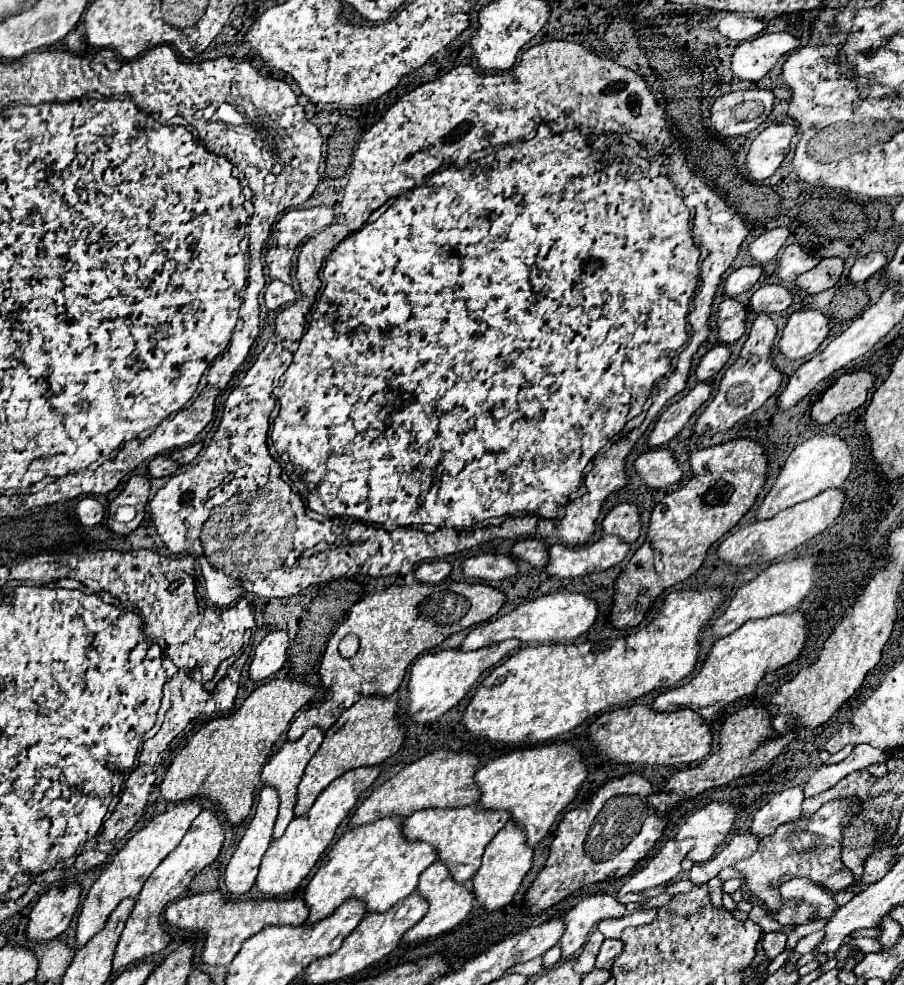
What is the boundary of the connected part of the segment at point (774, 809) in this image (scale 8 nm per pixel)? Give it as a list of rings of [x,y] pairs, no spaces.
[[[789,787],[777,795],[773,795],[757,813],[751,825],[751,831],[759,837],[771,835],[777,825],[795,821],[801,817],[801,803],[803,803],[803,787]]]

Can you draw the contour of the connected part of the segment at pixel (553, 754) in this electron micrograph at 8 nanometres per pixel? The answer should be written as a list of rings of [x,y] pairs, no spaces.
[[[543,745],[543,747],[519,749],[519,751],[511,751],[507,755],[501,755],[497,759],[489,761],[475,773],[475,785],[481,791],[481,797],[475,805],[479,809],[509,811],[511,823],[519,825],[527,835],[527,845],[535,847],[547,835],[549,827],[555,823],[559,813],[575,799],[575,793],[585,779],[587,779],[587,767],[581,761],[581,753],[569,745]]]

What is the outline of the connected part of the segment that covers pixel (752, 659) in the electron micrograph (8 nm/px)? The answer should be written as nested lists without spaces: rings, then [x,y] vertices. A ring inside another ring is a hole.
[[[799,611],[787,615],[773,615],[759,621],[743,623],[735,633],[715,639],[701,671],[685,685],[663,691],[651,703],[653,711],[675,711],[689,707],[703,719],[711,719],[723,705],[751,695],[765,675],[765,669],[779,669],[791,663],[803,649],[807,637],[807,621]]]

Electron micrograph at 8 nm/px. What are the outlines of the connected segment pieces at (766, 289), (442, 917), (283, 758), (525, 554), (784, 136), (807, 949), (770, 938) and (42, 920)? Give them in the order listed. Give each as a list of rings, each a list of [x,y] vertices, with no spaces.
[[[763,285],[751,297],[751,311],[779,313],[791,305],[791,293],[781,285]]]
[[[435,861],[433,865],[429,865],[421,877],[419,877],[419,885],[417,885],[417,893],[429,903],[429,911],[425,913],[425,917],[413,925],[405,935],[403,935],[403,943],[415,943],[415,941],[423,941],[423,939],[429,939],[429,937],[437,937],[449,929],[453,929],[455,925],[459,925],[467,913],[471,911],[473,907],[473,893],[465,887],[465,885],[459,885],[453,881],[453,877],[449,875],[447,867],[441,863],[441,861]]]
[[[311,727],[311,729],[305,731],[305,735],[303,735],[299,741],[293,741],[293,743],[287,741],[287,743],[265,763],[265,767],[263,767],[263,773],[261,773],[263,785],[275,787],[277,793],[279,793],[279,801],[281,801],[281,803],[279,803],[279,815],[277,815],[275,829],[273,829],[273,839],[279,839],[279,837],[285,833],[287,825],[291,823],[291,819],[293,819],[293,807],[295,807],[295,801],[297,801],[297,785],[299,785],[299,781],[301,781],[301,777],[303,777],[303,771],[305,771],[309,759],[311,759],[311,757],[315,755],[315,751],[319,749],[321,741],[323,741],[321,729],[319,729],[319,727]]]
[[[519,539],[511,545],[511,555],[515,559],[523,559],[527,563],[531,563],[533,567],[543,567],[547,563],[547,545],[539,539]]]
[[[769,125],[751,141],[745,157],[749,179],[763,181],[771,177],[787,155],[791,137],[795,133],[797,131],[793,125]]]
[[[819,930],[818,932],[814,932],[802,938],[798,941],[795,951],[800,954],[812,953],[815,950],[815,947],[817,947],[817,945],[819,945],[819,943],[823,940],[824,936],[824,930]]]
[[[765,933],[763,935],[763,951],[769,959],[777,957],[783,949],[785,949],[785,941],[787,941],[787,935],[783,933]]]
[[[67,885],[61,889],[49,889],[29,915],[29,923],[25,929],[27,939],[37,943],[47,943],[59,937],[71,923],[75,909],[79,905],[81,889],[77,885]]]

